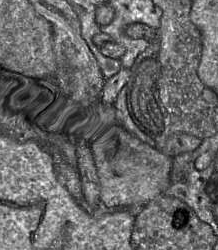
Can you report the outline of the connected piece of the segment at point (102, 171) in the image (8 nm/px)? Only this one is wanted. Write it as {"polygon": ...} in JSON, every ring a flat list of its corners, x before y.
{"polygon":[[121,132,97,133,94,163,100,186,100,204,106,208,147,205,168,189,172,161,173,158,156,148,135,142]]}

